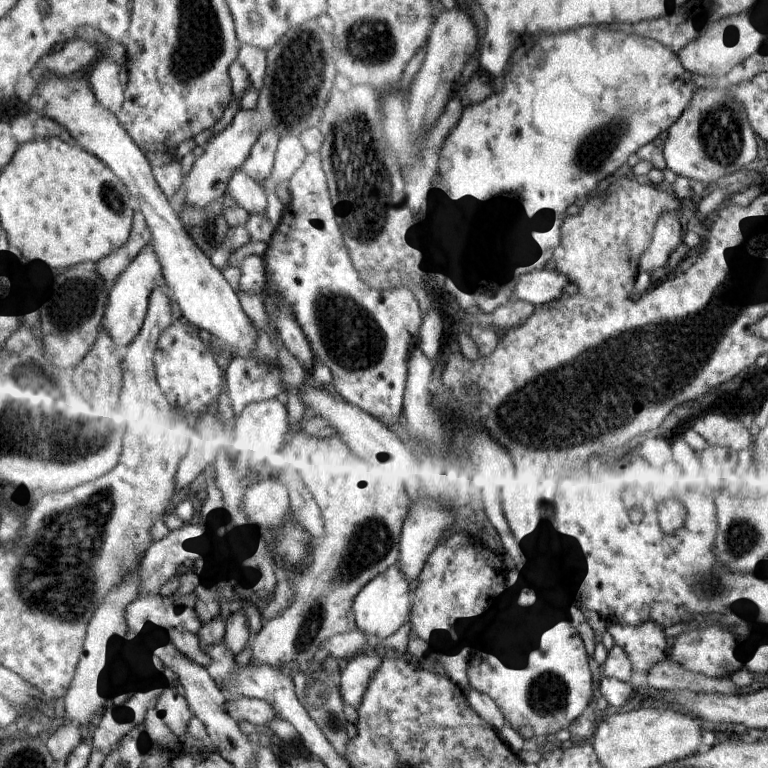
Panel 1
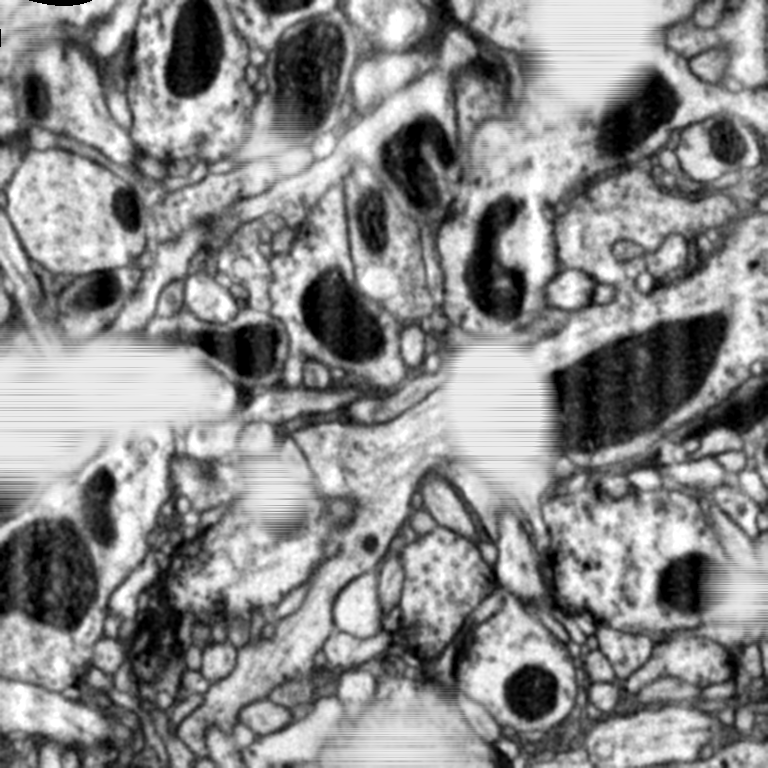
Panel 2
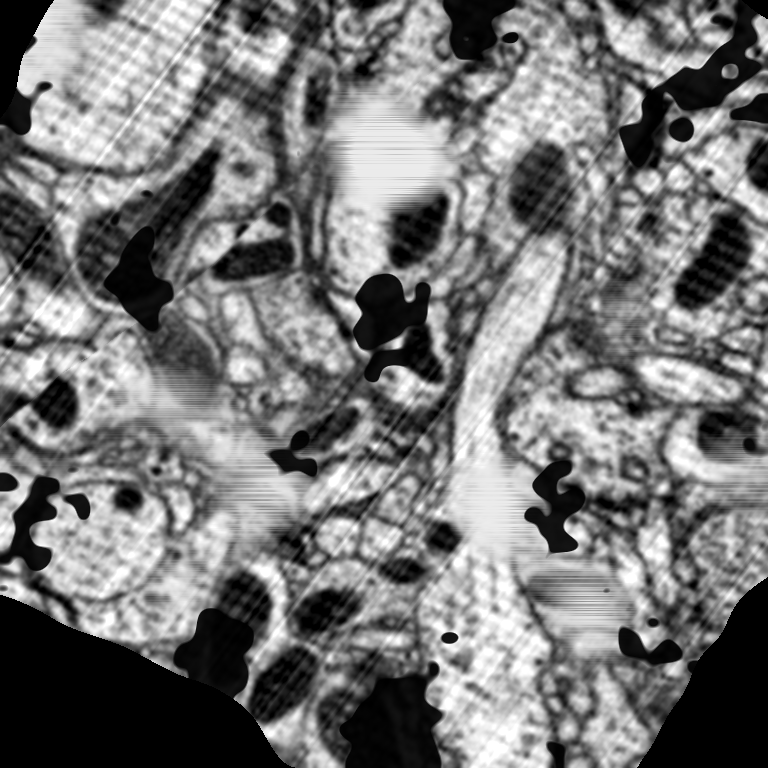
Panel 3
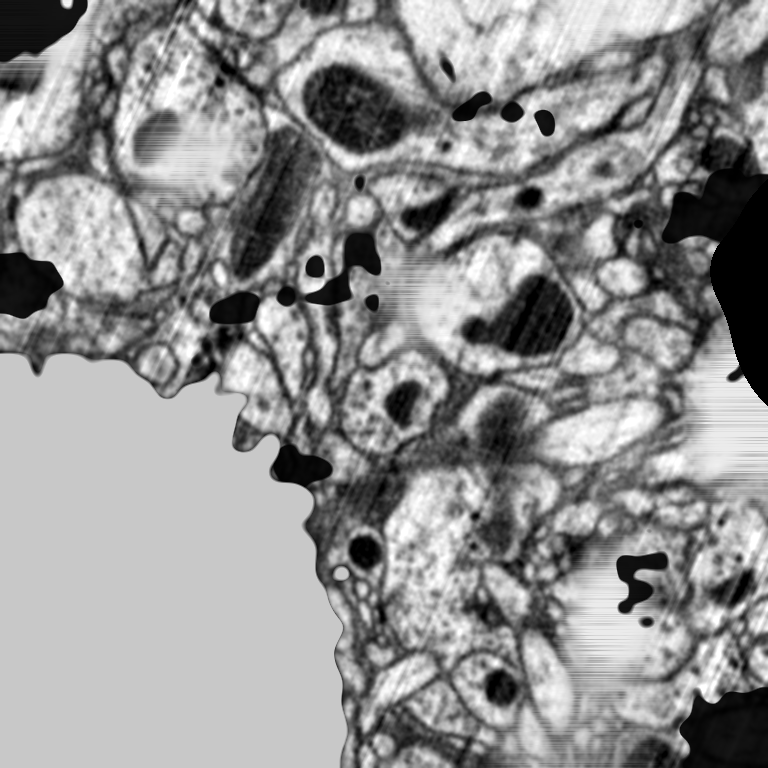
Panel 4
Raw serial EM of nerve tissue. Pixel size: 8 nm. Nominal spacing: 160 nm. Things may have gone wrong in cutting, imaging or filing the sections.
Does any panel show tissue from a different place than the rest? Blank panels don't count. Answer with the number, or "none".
none

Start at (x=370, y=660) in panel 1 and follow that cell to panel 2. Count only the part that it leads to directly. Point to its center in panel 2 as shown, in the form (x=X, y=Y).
(x=357, y=690)

